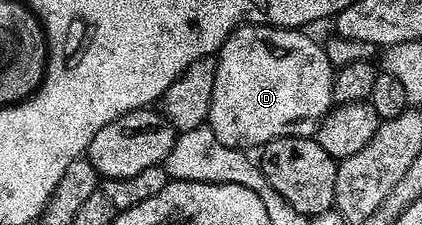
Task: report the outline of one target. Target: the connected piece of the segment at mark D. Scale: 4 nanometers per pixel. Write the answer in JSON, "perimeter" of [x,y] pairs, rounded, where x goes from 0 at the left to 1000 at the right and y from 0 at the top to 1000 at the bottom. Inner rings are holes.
{"perimeter":[[[590,102],[559,120],[514,231],[514,324],[505,360],[505,449],[495,467],[488,560],[536,653],[569,662],[621,658],[623,640],[668,600],[744,604],[756,533],[789,471],[789,360],[796,302],[787,298],[768,196],[727,160],[718,129],[637,120],[628,102]]]}

